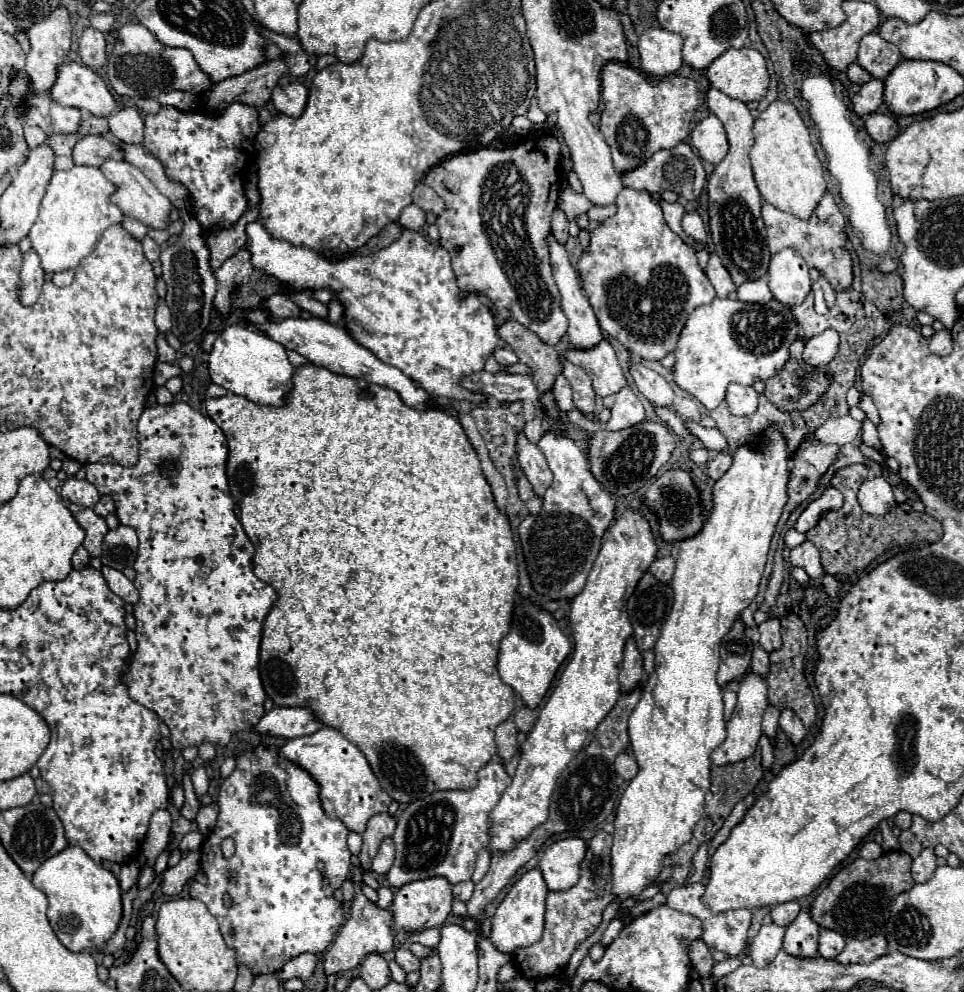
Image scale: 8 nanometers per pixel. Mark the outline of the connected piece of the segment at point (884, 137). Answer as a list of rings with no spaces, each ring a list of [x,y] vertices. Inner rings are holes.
[[[872,113],[866,119],[866,129],[870,137],[878,143],[888,143],[898,135],[898,123],[892,115],[886,113]]]

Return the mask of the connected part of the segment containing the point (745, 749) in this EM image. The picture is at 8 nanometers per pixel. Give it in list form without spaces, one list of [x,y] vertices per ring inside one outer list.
[[[750,673],[748,677],[744,677],[744,681],[740,683],[740,689],[738,689],[738,703],[736,703],[736,709],[730,717],[730,721],[726,723],[726,741],[716,747],[710,755],[712,763],[714,765],[730,765],[730,763],[736,763],[736,761],[742,761],[742,759],[748,759],[754,755],[756,747],[758,747],[758,739],[762,735],[762,715],[768,707],[768,687],[764,683],[762,677],[758,677],[756,673]]]

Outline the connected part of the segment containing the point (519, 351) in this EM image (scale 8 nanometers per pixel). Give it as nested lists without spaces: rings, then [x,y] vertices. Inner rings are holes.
[[[504,321],[498,327],[498,337],[510,345],[510,349],[518,355],[518,359],[534,369],[532,379],[540,389],[540,405],[546,409],[550,419],[558,417],[558,409],[554,405],[554,397],[546,391],[554,385],[556,375],[560,373],[560,353],[556,347],[546,345],[540,337],[528,331],[522,323]]]

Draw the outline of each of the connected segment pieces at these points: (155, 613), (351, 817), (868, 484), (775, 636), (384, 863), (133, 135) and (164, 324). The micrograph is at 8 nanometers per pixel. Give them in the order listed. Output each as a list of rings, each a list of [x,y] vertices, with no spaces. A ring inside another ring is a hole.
[[[178,401],[170,405],[154,405],[146,407],[144,413],[138,419],[138,441],[140,441],[140,459],[134,467],[122,467],[122,465],[110,465],[110,463],[86,463],[86,481],[92,483],[102,495],[110,495],[116,503],[116,517],[120,525],[128,525],[138,533],[140,547],[138,557],[134,563],[136,579],[134,585],[140,591],[140,601],[134,605],[134,617],[136,617],[136,637],[138,637],[138,651],[130,657],[130,671],[122,675],[122,681],[130,689],[130,697],[138,701],[140,705],[152,709],[158,713],[158,717],[170,727],[170,741],[176,749],[184,749],[190,745],[202,745],[202,743],[214,743],[214,745],[228,745],[230,737],[238,731],[254,727],[260,717],[264,715],[264,687],[258,671],[258,655],[260,655],[260,639],[262,639],[262,625],[276,601],[276,591],[260,581],[254,575],[252,557],[254,557],[254,545],[244,533],[236,513],[234,513],[234,499],[230,495],[228,479],[226,479],[226,459],[228,459],[228,441],[222,433],[222,429],[200,411],[192,409],[188,403]]]
[[[322,727],[312,735],[286,741],[280,749],[280,755],[312,775],[312,779],[320,787],[320,803],[324,813],[330,817],[338,817],[350,831],[362,835],[368,819],[372,815],[386,813],[388,805],[392,803],[390,795],[378,785],[378,779],[372,773],[362,751],[332,727]]]
[[[872,477],[860,485],[858,503],[868,515],[884,515],[896,505],[896,499],[884,477]]]
[[[768,619],[762,625],[758,625],[760,631],[760,647],[766,653],[772,653],[776,649],[782,647],[782,639],[780,639],[780,621],[778,619]]]
[[[386,837],[372,861],[372,871],[376,873],[388,873],[388,869],[394,863],[394,841],[390,837]]]
[[[122,107],[108,117],[110,133],[122,143],[142,143],[144,139],[144,119],[136,107]]]
[[[160,299],[158,307],[156,307],[156,325],[158,325],[158,331],[162,335],[168,335],[170,333],[170,327],[172,327],[172,315],[170,315],[170,309],[166,305],[164,299]]]

